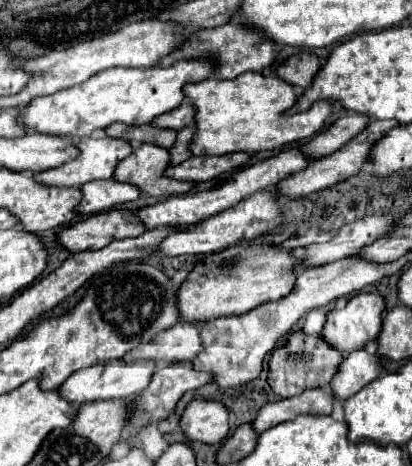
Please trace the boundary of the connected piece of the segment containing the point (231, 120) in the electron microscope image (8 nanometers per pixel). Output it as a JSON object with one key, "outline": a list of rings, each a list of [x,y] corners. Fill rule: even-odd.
{"outline":[[[245,72],[235,80],[207,78],[197,84],[183,86],[183,94],[195,106],[195,134],[189,144],[193,156],[277,150],[285,144],[315,136],[325,118],[331,116],[331,104],[327,100],[315,102],[315,106],[303,114],[285,116],[285,110],[289,110],[297,100],[291,84],[279,80],[277,76],[265,78],[257,72]]]}

